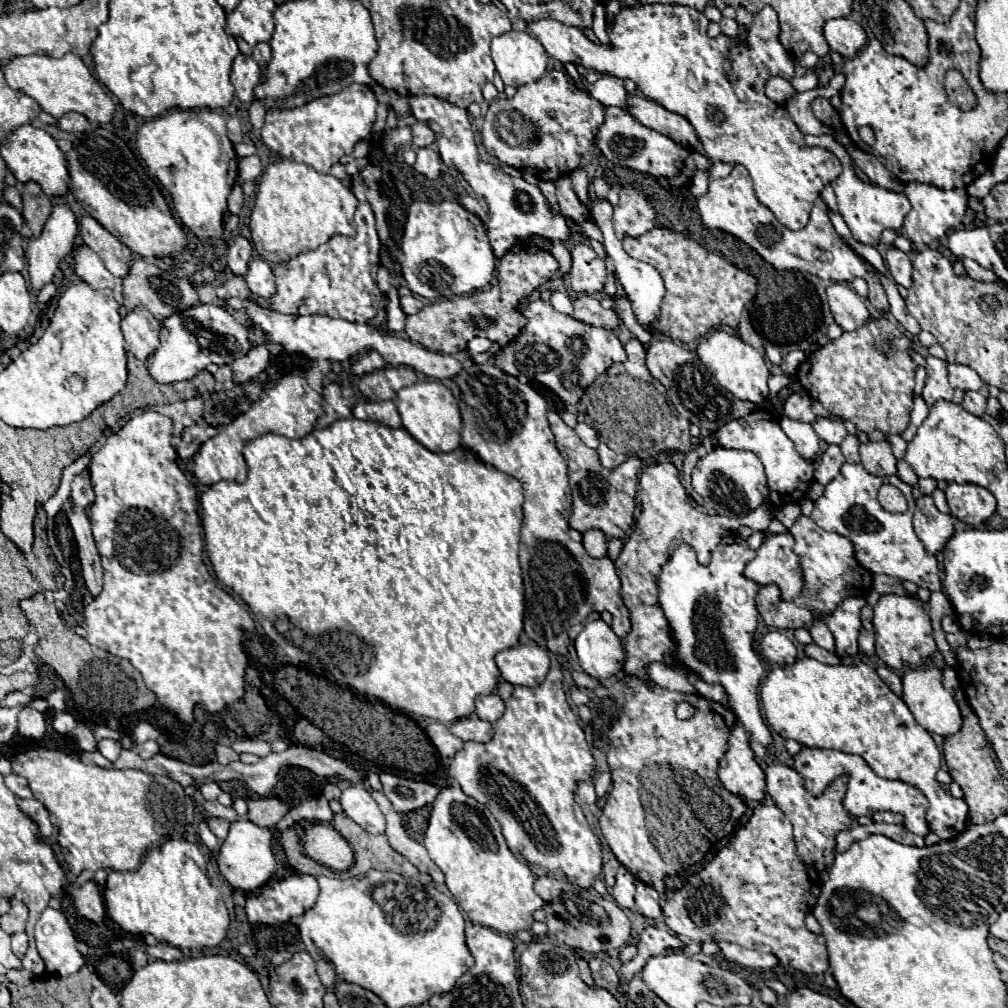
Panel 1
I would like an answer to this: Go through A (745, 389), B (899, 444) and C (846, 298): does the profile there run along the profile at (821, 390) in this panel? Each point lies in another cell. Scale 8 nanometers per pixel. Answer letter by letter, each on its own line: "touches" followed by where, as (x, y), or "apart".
A: apart
B: touches (893, 433)
C: touches (858, 328)

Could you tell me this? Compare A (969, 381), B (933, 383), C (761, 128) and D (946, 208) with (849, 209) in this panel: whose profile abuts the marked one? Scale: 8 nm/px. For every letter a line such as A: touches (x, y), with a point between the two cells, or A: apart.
A: apart
B: apart
C: touches (830, 151)
D: touches (907, 213)

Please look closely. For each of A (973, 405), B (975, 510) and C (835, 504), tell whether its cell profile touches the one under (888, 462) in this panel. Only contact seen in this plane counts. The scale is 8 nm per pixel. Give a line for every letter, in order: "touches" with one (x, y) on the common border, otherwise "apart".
A: apart
B: apart
C: touches (872, 472)

